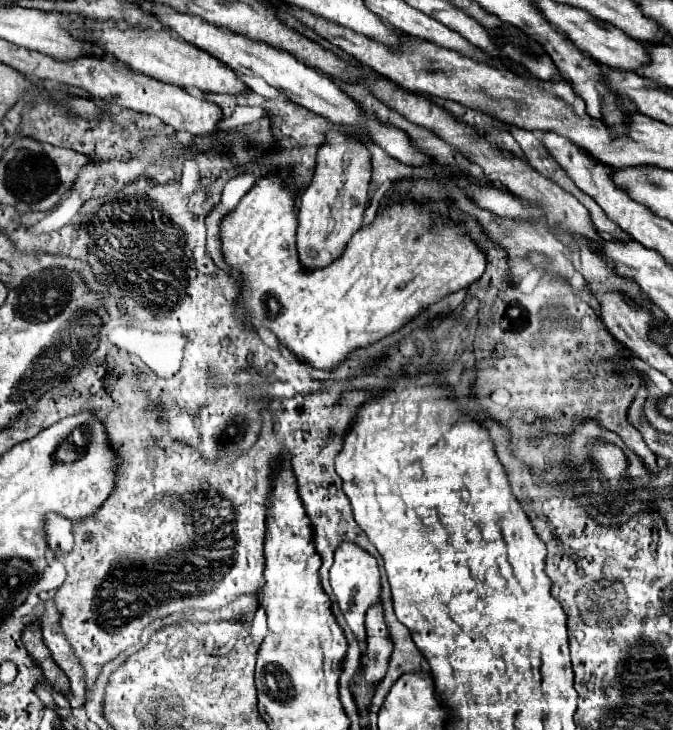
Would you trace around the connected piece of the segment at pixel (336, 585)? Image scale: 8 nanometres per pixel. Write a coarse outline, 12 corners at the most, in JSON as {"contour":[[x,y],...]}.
{"contour":[[340,544],[330,584],[366,648],[364,618],[382,596],[376,560]]}

